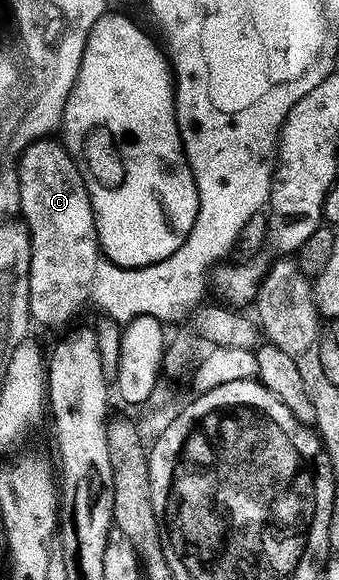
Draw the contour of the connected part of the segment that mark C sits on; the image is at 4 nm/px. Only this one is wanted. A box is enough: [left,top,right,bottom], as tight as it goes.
[18,139,100,327]

